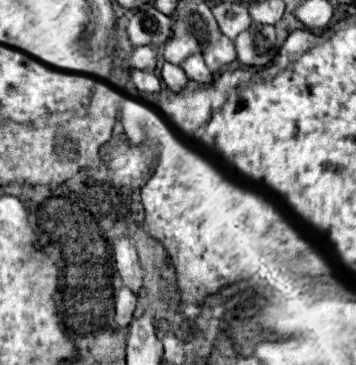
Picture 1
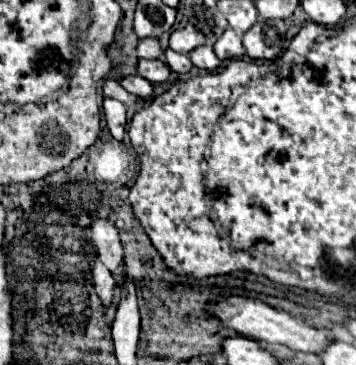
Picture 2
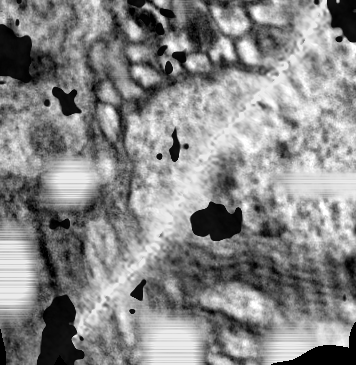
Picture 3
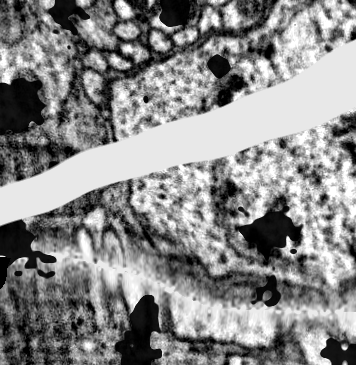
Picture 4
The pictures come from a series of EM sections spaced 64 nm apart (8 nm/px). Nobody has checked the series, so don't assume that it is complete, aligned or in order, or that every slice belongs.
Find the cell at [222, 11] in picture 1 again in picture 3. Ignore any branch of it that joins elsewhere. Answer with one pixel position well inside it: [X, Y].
[234, 23]

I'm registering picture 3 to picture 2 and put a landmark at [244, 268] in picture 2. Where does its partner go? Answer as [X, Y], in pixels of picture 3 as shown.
[249, 260]

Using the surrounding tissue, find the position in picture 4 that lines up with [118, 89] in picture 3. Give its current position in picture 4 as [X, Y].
[108, 63]

